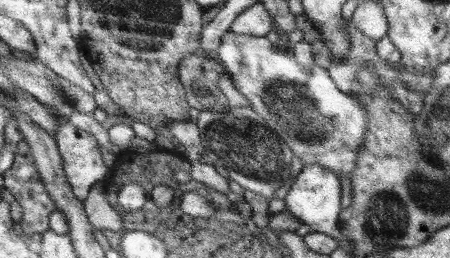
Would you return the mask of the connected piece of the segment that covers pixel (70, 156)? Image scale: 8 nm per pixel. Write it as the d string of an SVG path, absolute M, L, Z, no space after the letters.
M68 121L53 134L73 196L83 203L90 188L107 174L108 167L101 157L102 147L91 133Z

